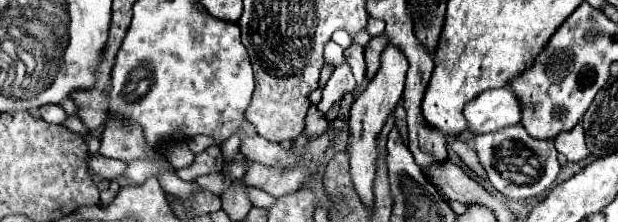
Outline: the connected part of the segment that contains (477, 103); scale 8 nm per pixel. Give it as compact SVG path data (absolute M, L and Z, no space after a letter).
M510 87L488 89L464 107L468 129L476 135L520 123L520 99Z

